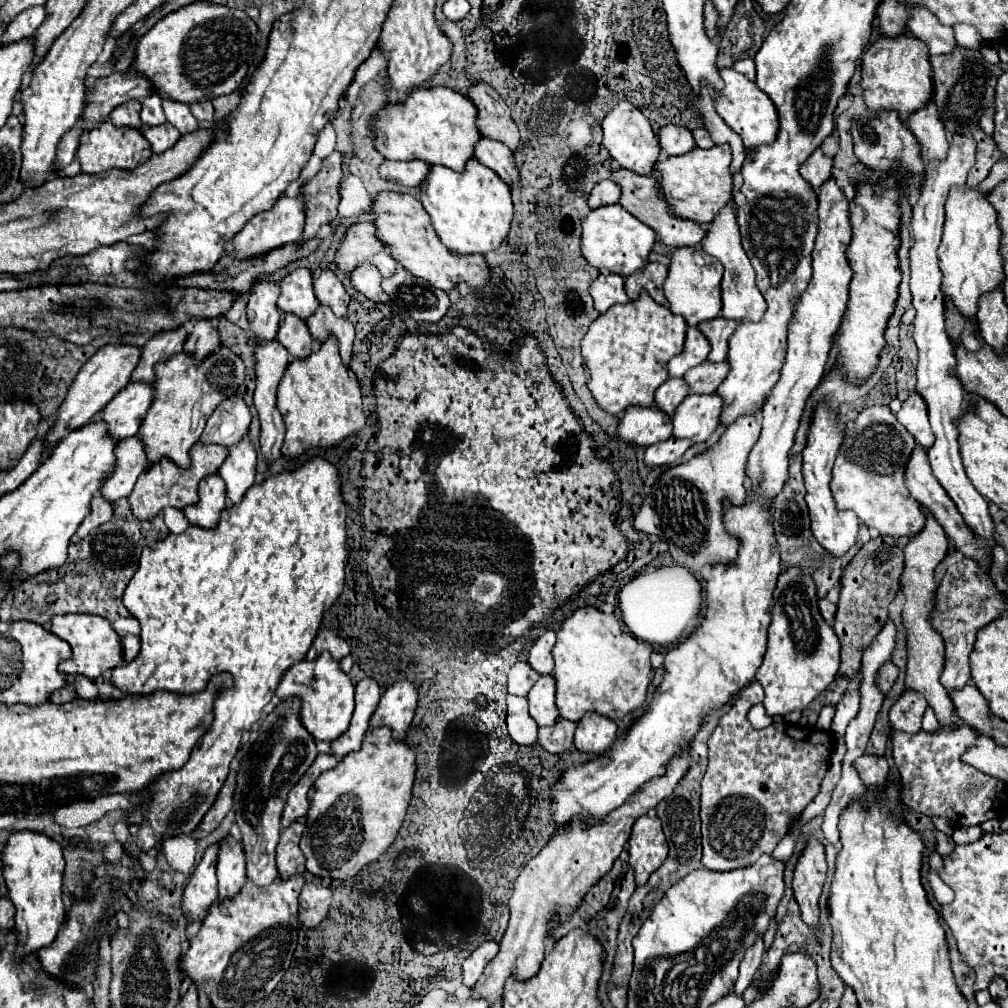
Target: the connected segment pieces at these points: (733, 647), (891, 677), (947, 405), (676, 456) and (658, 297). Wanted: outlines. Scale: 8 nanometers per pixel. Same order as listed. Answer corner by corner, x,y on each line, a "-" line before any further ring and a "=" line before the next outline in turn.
749,501
743,507
733,507
725,503
725,527
729,533
739,537
739,557
735,563
729,565
715,565
711,569
711,579
707,581
707,609
703,613
701,625
671,651
665,653
663,665
663,681
655,689
653,701
649,709
629,727
621,741
613,743
613,749
605,753
605,761
601,759
599,767
591,767
591,761
585,765
569,765
561,771
559,779
551,787
549,803
551,803
551,819
555,821
557,829
567,827
577,815
579,817
595,817
605,819
607,813
623,805
633,791
637,791
643,783
653,777
661,777
669,761
681,755
687,747
691,747
697,731
707,721
707,717
727,705
743,687
751,683
757,669
761,667
765,649
767,649
767,627
771,621
771,607
773,607
773,589
777,583
777,573
781,573
779,549
773,537
771,513
761,513
757,509
757,501
=
883,663
883,665
879,667
879,671
877,671
877,681
875,681
875,683
877,683
877,689
881,689
881,693
887,695
889,689
893,687
895,679
897,679
897,667
=
953,135
949,143
949,151
943,161
929,161
925,167
925,179
921,183
921,195
919,201
913,205
913,237
915,243
911,247
911,293
913,293
913,307
917,309
917,317
913,321
915,331
913,339
919,347
919,363
917,363
917,393
927,401
929,407
929,419
935,433
935,445
929,449
929,465
933,469
933,475
941,483
941,487
947,491
947,495
955,501
965,525
969,531
981,541
981,545
987,549
987,557
977,561
981,571
989,571
991,555
997,545
997,539
993,535
993,521
989,517
987,501
975,491
973,483
965,475
961,455
959,455
959,429
955,421
963,413
963,387
961,381
957,381
955,373
955,353
951,339
947,337
945,329
945,317
943,317
943,297
941,297
941,273
937,269
937,247
941,243
943,233
943,221
945,221
945,201
949,197
949,191
953,187
965,187
967,173
975,165
975,149
977,141
971,135
=
667,439
663,443
655,443
651,447
647,447
645,451
645,463
649,467
655,467
655,465
673,465
677,463
683,453
691,447
693,443
689,439
=
647,263
643,269
635,271
625,279
625,291
629,299
637,299
639,291
645,289
655,303
667,307
667,299
663,295
663,281
667,277
667,267
661,263

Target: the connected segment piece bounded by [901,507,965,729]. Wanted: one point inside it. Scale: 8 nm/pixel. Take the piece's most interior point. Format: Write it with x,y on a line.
925,653

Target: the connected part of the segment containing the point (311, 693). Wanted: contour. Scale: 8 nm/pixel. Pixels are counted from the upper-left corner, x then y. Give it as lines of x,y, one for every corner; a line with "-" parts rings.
321,653
313,661
301,661
299,665
293,665
285,677
281,679
281,685
277,687
277,697
285,701
287,697
301,695
301,723
303,727
315,737
323,741
333,741
339,733
343,733
349,727
351,713
353,713
353,697
355,687
347,673
343,673
339,661
335,661
329,653

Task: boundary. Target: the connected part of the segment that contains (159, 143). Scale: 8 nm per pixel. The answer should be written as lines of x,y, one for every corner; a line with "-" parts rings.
165,123
165,125
157,125
157,127
149,127
143,131
143,137
151,143
151,151
153,153
163,153
169,147
173,147
177,143
177,139
181,137
181,133
177,129
173,129
173,125

